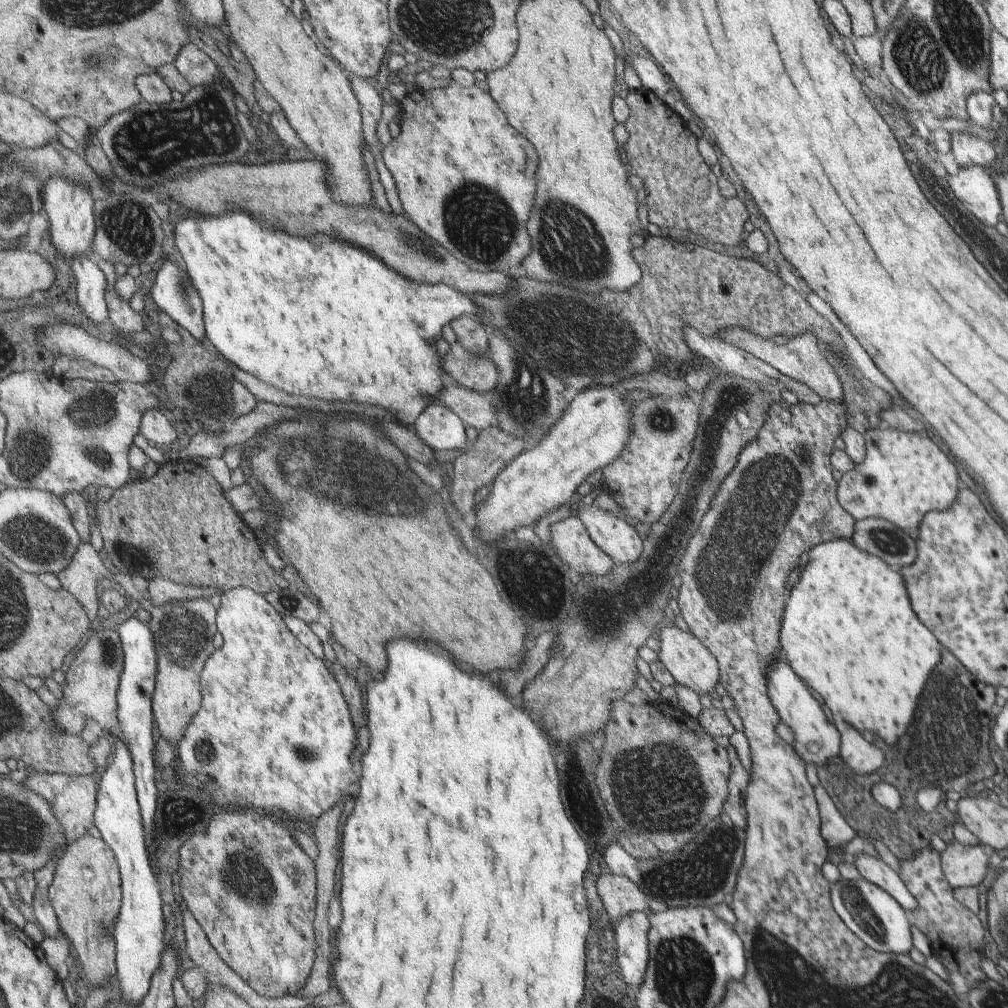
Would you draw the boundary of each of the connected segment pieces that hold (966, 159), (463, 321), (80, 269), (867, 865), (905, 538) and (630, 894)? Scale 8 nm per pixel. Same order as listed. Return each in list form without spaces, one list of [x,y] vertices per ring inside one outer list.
[[[951,134],[951,154],[959,167],[979,166],[990,168],[995,161],[995,152],[990,142],[979,140],[971,134]]]
[[[467,315],[458,316],[449,324],[456,341],[469,353],[481,355],[488,350],[488,333],[482,324]]]
[[[77,257],[71,261],[71,270],[76,277],[75,306],[87,318],[97,323],[109,322],[109,310],[106,302],[107,278],[97,266],[94,257]]]
[[[861,853],[854,856],[852,864],[865,882],[873,883],[884,890],[901,906],[905,914],[908,915],[917,907],[898,874],[881,859]]]
[[[863,518],[855,522],[850,540],[859,550],[881,558],[887,566],[899,568],[916,558],[916,539],[911,539],[907,530],[881,518]]]
[[[611,872],[603,873],[595,881],[595,890],[601,898],[607,917],[613,924],[633,911],[649,911],[645,903],[647,897],[627,877]]]

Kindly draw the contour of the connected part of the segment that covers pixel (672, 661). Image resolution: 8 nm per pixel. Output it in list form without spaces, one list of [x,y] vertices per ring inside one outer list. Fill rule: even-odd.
[[[674,624],[661,627],[659,637],[658,659],[661,664],[671,673],[675,682],[684,684],[697,695],[707,695],[707,692],[713,691],[713,686],[717,684],[717,667],[715,659],[711,656],[712,651],[708,649],[697,637],[689,631],[683,631]]]

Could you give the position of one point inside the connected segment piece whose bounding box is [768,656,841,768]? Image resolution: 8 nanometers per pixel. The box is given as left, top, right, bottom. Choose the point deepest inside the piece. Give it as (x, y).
(815, 740)

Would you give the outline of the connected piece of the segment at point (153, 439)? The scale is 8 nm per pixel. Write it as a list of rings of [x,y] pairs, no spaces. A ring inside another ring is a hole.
[[[149,410],[143,414],[141,420],[141,433],[150,444],[173,444],[176,440],[183,440],[177,431],[177,426],[167,420],[159,410]]]

